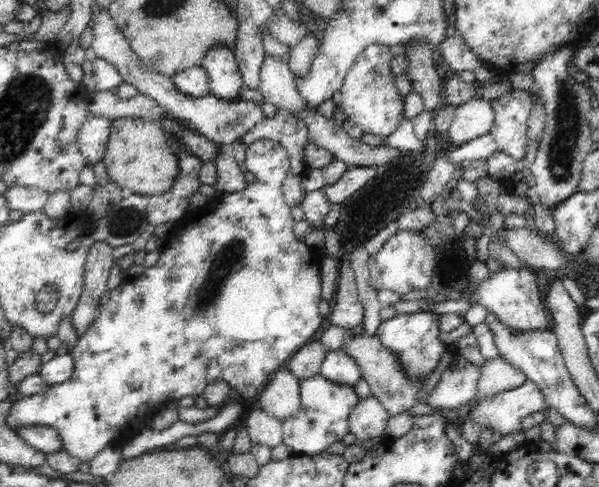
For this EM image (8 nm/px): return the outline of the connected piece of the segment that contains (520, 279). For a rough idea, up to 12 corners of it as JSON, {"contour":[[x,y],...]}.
{"contour":[[504,266],[467,298],[514,332],[550,329],[536,275]]}

